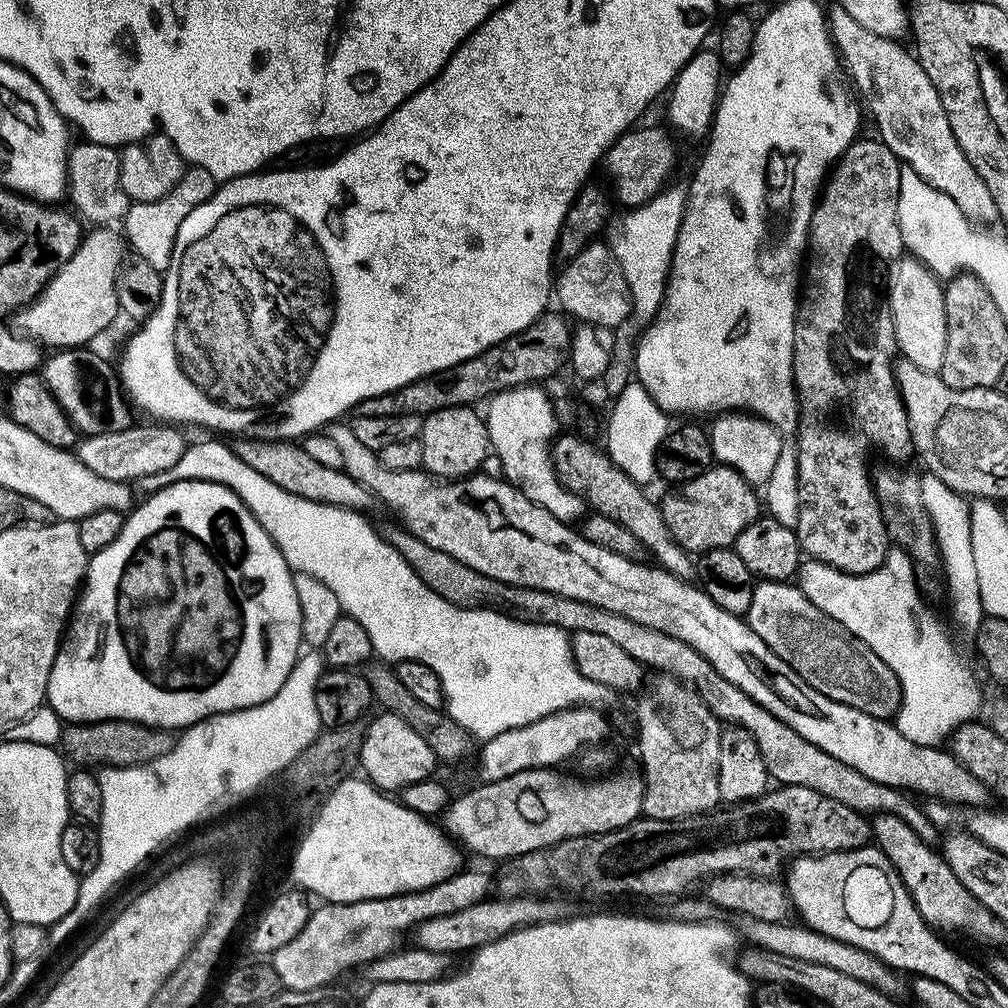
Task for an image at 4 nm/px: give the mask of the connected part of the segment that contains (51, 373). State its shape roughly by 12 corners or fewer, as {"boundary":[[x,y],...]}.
{"boundary":[[86,348],[61,349],[40,377],[83,435],[122,431],[131,423],[117,383],[93,378],[102,391],[83,394]]}

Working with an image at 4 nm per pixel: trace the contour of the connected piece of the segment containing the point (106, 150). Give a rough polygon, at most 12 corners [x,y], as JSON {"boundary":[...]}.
{"boundary":[[89,140],[68,153],[73,209],[119,223],[132,201],[119,151]]}

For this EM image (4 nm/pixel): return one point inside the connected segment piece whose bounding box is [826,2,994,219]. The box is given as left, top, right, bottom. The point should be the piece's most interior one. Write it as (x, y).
(911, 121)

